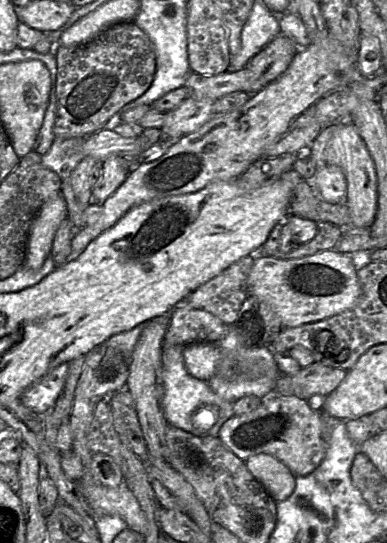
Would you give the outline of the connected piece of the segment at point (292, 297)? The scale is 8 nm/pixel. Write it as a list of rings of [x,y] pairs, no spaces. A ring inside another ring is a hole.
[[[334,249],[294,259],[255,259],[247,280],[248,293],[275,313],[281,329],[321,321],[356,303],[360,294],[358,264],[354,256]]]

